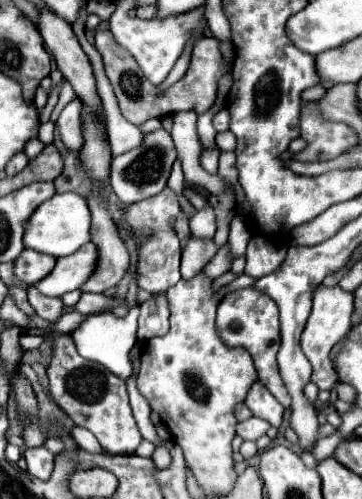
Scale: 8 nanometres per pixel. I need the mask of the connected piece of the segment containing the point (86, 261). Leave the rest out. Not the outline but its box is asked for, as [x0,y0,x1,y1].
[33,244,97,298]

